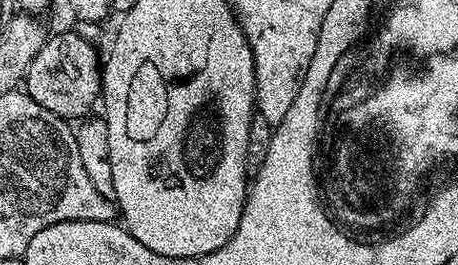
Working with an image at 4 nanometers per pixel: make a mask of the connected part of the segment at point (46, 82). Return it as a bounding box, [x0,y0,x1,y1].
[23,30,103,120]

